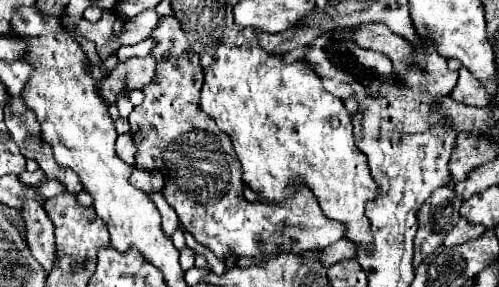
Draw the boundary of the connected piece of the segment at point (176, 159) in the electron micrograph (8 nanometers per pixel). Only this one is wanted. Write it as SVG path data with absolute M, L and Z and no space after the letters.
M163 17L153 33L153 41L157 41L157 45L151 55L157 59L155 79L159 83L145 87L145 101L129 115L131 137L139 149L135 167L159 169L163 173L163 197L195 241L213 251L221 261L231 253L241 259L271 257L275 253L305 253L313 249L321 251L339 241L345 227L327 219L305 187L299 187L295 199L291 199L291 207L267 207L263 203L245 201L241 165L231 139L225 133L211 131L215 121L199 107L203 69L179 21L175 17Z

